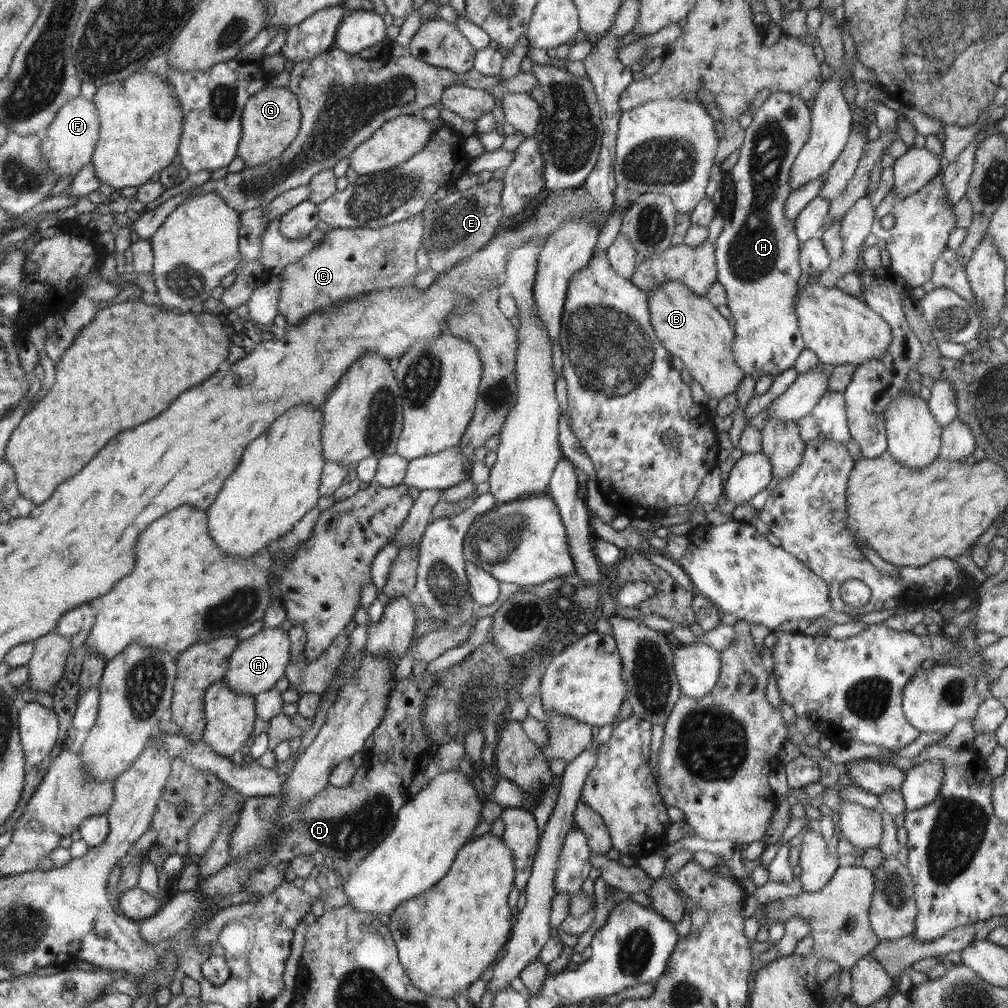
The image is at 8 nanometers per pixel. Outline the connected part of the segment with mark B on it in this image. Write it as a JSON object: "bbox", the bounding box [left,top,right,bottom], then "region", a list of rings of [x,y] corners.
{"bbox":[647,281,745,400],"region":[[[664,281],[650,289],[647,301],[650,324],[658,340],[671,355],[680,358],[709,398],[721,400],[734,393],[745,374],[734,362],[731,353],[734,329],[717,307],[680,281]]]}

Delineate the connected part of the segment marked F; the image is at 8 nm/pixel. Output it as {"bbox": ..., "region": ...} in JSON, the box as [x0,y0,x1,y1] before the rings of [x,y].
{"bbox":[41,95,100,180],"region":[[[82,95],[71,98],[58,109],[54,120],[43,132],[44,140],[41,141],[41,157],[57,176],[57,180],[61,176],[75,175],[83,166],[91,162],[100,131],[98,109],[91,100],[87,100]]]}

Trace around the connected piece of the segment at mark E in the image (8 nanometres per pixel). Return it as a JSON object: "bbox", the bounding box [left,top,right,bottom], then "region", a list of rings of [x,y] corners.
{"bbox":[421,179,503,275],"region":[[[490,179],[466,190],[450,190],[439,201],[428,202],[421,215],[424,221],[422,244],[429,258],[429,266],[440,275],[467,256],[480,250],[495,236],[503,216],[501,205],[502,179]]]}

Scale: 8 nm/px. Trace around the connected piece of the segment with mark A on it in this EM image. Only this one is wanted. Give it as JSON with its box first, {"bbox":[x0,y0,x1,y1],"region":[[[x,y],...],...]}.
{"bbox":[224,627,290,696],"region":[[[264,627],[252,637],[239,641],[230,655],[224,680],[234,692],[256,696],[276,686],[276,682],[285,674],[290,657],[288,633],[279,627]]]}

